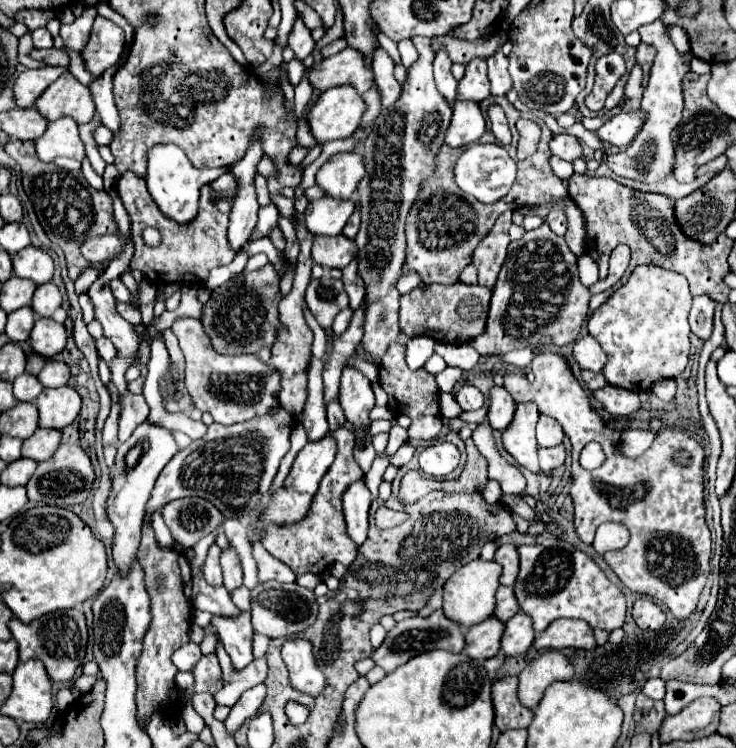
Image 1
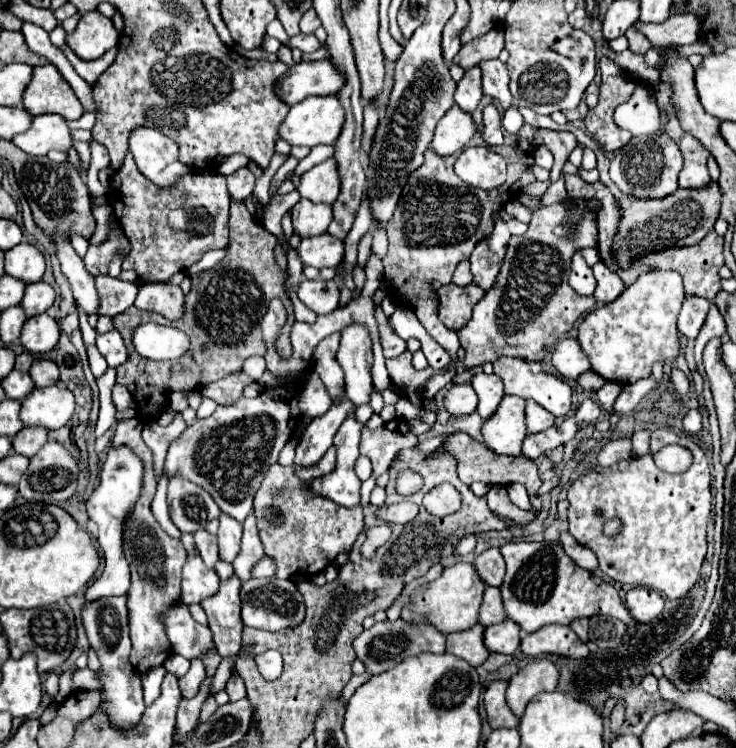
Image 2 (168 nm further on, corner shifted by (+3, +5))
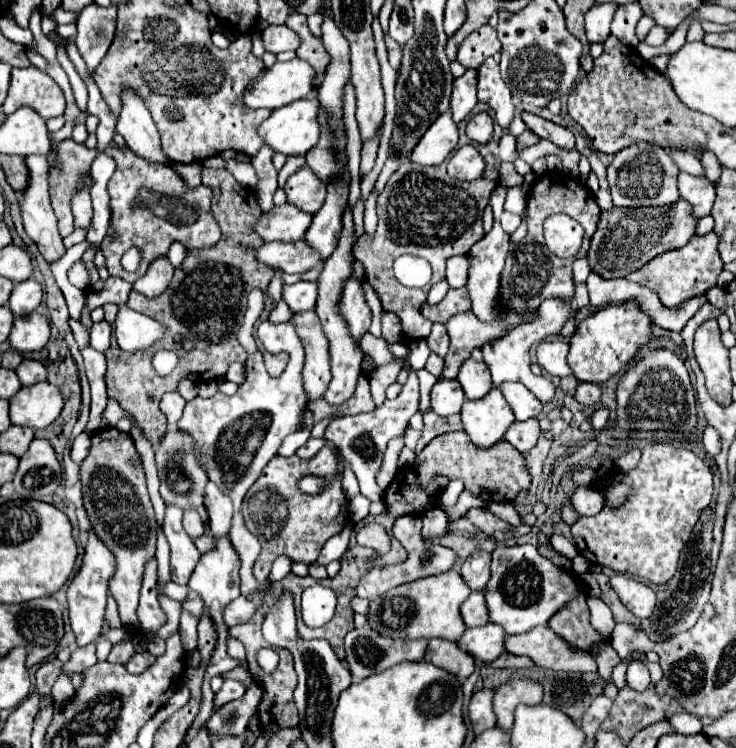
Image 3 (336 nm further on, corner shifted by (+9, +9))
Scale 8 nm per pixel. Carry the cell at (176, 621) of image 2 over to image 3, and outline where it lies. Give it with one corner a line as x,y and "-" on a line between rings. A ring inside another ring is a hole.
150,560
146,566
146,578
140,590
140,606
138,606
138,620
142,622
142,632
146,636
156,634
158,628
166,624
166,614
158,604
154,584
156,584
156,560

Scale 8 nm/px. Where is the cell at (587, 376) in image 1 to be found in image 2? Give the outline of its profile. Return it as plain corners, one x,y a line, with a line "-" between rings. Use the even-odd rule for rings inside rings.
588,370
588,372
584,372
580,378
578,378
578,384
584,388
584,390
592,390
592,392
596,392
596,390
600,390
602,386
604,386
604,378
600,378
596,372
592,372
592,370

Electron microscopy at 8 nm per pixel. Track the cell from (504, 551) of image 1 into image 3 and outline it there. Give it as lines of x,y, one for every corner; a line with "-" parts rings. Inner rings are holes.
486,550
474,552
472,556
468,556
464,560
460,574
472,590
484,590
486,588
486,584
490,580
490,560
492,560
492,554

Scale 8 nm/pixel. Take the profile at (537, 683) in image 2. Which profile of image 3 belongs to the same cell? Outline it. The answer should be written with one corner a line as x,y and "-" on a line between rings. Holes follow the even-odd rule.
514,678
498,686
494,694
494,712
498,716
498,726
510,732
514,724
514,708
518,704
540,704
542,696
544,688
538,680

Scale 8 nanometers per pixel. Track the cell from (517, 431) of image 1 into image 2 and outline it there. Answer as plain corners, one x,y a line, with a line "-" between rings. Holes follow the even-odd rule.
504,396
496,414
482,424
484,444
496,454
520,456
520,446
526,434
524,400
518,396

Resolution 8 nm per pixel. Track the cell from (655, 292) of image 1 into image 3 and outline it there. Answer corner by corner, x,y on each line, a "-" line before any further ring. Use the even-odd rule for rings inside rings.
628,300
624,304
608,304
584,318
572,340
568,352
568,364
580,382
602,384
612,376
624,372
636,358
638,350
646,346
654,336
654,320
638,306
638,302

